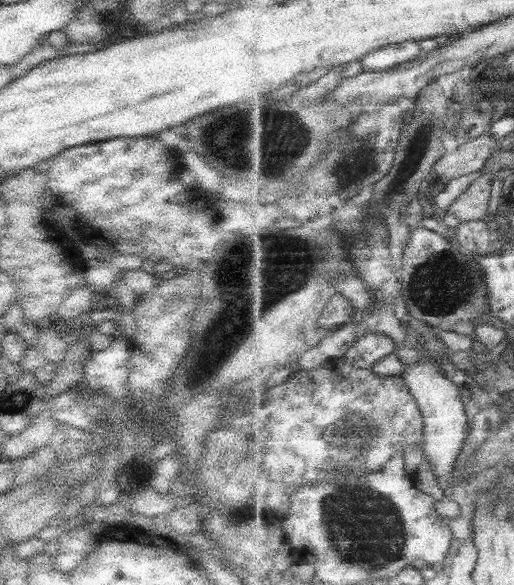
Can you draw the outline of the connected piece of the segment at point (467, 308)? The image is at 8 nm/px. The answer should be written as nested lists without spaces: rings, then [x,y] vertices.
[[[418,226],[410,232],[408,247],[404,251],[402,261],[402,305],[420,320],[429,322],[437,330],[448,330],[458,334],[472,335],[478,326],[478,320],[482,314],[487,314],[488,310],[488,283],[484,277],[482,265],[472,259],[470,255],[464,254],[461,247],[458,247],[453,237],[442,236],[434,230],[429,230],[424,226]]]

